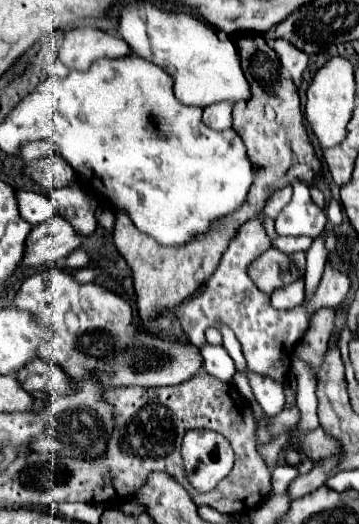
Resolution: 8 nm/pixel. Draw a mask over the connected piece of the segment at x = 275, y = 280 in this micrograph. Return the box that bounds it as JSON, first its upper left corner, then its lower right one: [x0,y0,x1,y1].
[249,248,301,294]

